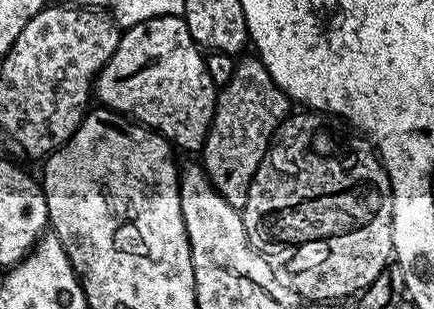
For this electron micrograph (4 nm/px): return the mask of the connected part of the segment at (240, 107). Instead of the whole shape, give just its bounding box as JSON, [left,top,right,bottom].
[201,58,289,210]

